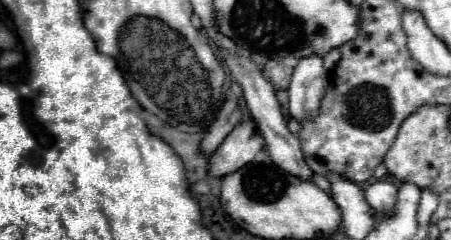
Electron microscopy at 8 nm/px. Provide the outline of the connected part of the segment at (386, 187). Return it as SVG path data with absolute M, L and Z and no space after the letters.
M376 180L364 190L364 194L374 210L390 210L390 206L394 206L394 194L398 194L398 188L390 180Z

